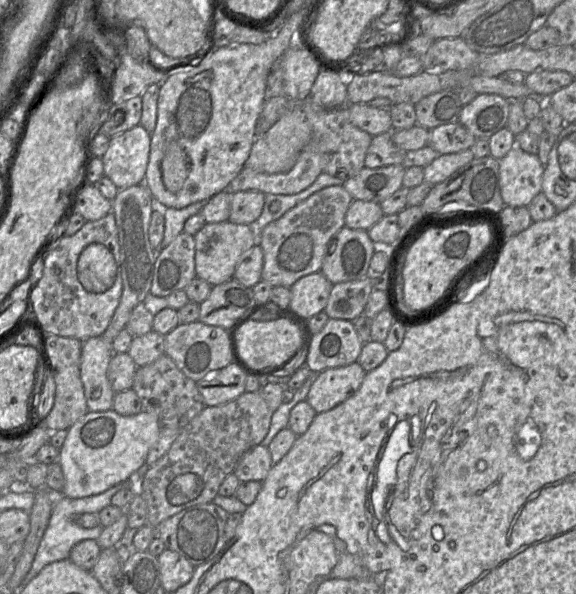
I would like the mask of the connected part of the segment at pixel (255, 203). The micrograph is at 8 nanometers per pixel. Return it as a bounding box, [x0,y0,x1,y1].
[230,191,265,225]

